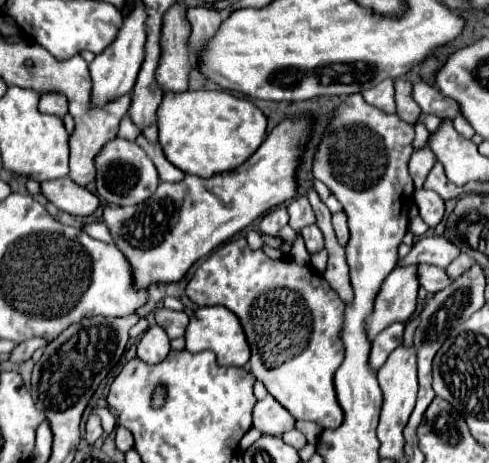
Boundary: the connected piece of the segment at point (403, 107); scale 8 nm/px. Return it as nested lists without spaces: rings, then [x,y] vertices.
[[[394,80],[394,88],[396,88],[396,106],[398,106],[398,116],[404,122],[414,124],[414,118],[418,118],[420,108],[416,106],[414,98],[412,98],[412,84],[406,80]]]

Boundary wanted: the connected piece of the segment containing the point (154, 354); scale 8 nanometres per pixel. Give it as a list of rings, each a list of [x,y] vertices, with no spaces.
[[[150,326],[140,344],[138,344],[138,356],[144,358],[144,362],[160,362],[170,352],[170,338],[160,326]]]

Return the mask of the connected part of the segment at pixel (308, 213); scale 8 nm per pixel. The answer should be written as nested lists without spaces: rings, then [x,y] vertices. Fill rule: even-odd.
[[[298,196],[288,204],[288,212],[290,212],[290,226],[294,230],[302,230],[304,226],[310,226],[316,222],[316,216],[308,204],[306,196]]]

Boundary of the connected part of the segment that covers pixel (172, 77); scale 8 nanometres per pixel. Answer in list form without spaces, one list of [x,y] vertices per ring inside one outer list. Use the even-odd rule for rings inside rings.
[[[174,4],[168,14],[164,14],[162,58],[156,70],[156,80],[164,88],[164,92],[188,90],[188,78],[192,68],[184,38],[188,38],[188,24],[184,22],[184,4]]]

